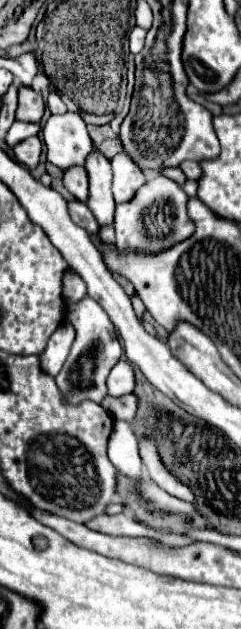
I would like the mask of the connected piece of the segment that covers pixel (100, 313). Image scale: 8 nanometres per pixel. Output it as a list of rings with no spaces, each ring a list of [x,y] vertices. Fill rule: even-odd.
[[[84,297],[76,305],[72,305],[68,319],[76,329],[76,341],[62,371],[56,375],[56,383],[60,385],[60,391],[70,403],[80,403],[84,399],[100,403],[106,397],[106,377],[112,365],[116,365],[122,355],[116,329],[108,313],[104,313],[104,309],[96,301],[92,301],[92,297]]]

